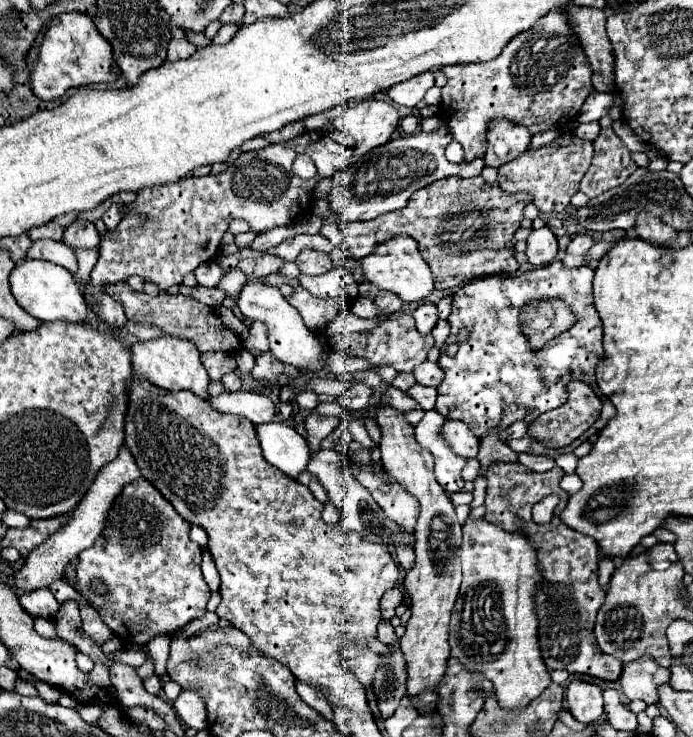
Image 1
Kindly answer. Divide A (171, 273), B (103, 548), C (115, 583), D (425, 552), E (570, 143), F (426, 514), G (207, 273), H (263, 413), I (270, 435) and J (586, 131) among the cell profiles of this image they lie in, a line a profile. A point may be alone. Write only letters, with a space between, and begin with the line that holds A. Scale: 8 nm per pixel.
A
B C
D F
E
G
H
I
J

